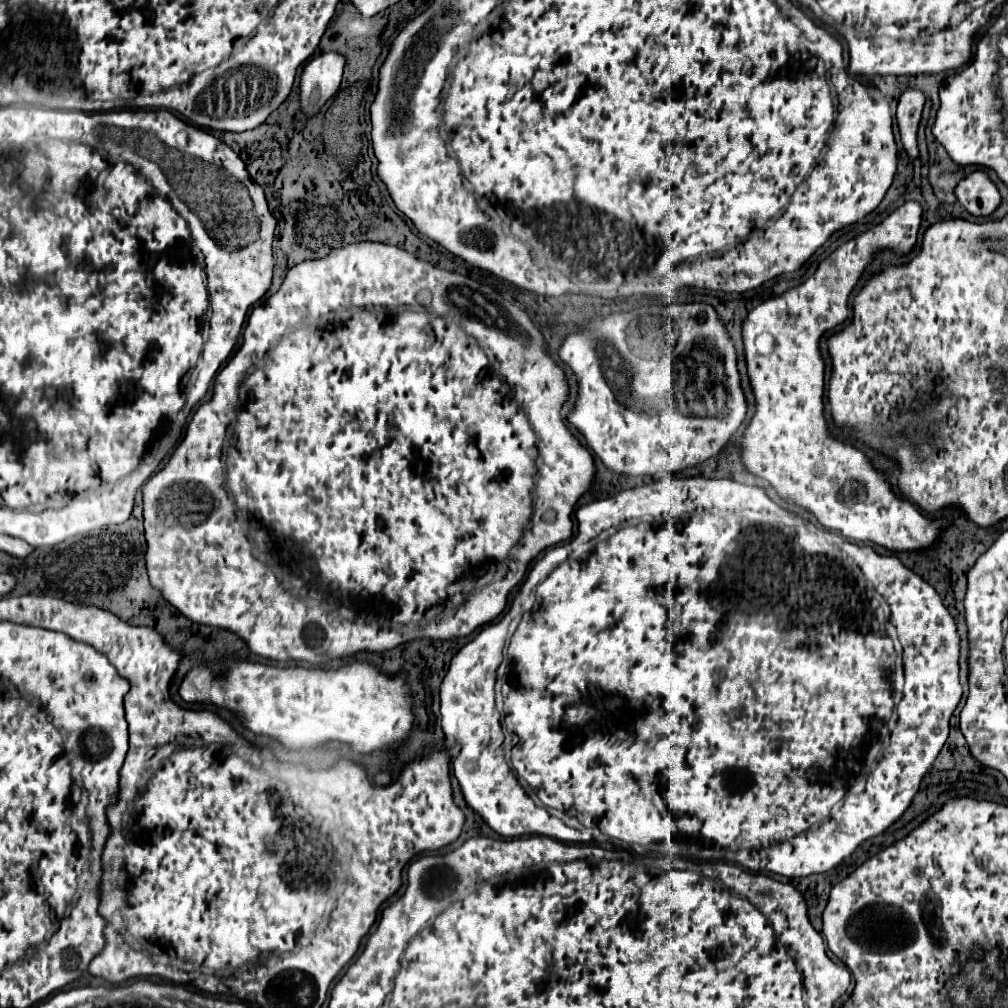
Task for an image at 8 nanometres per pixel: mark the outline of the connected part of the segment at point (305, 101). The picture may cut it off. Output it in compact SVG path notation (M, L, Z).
M322 53L304 67L300 77L300 107L308 119L338 93L344 63L344 57L338 53Z

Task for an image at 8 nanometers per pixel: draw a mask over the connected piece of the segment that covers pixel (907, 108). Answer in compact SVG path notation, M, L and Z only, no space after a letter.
M908 89L902 93L898 101L898 129L900 129L900 139L904 145L904 151L908 157L918 157L918 145L916 145L916 129L920 123L920 115L924 109L924 93L918 89Z

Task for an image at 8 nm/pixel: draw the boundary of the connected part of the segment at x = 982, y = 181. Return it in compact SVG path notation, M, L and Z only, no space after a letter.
M974 171L964 181L960 181L960 185L956 187L956 197L960 205L978 219L990 217L1002 201L996 185L984 171Z

